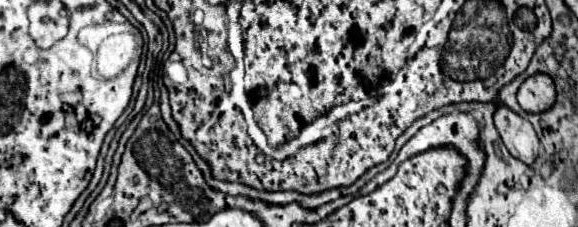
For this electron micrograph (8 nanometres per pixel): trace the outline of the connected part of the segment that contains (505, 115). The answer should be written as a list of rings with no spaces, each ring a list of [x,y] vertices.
[[[499,108],[495,112],[495,126],[509,152],[515,158],[523,160],[527,166],[531,166],[539,152],[539,138],[529,120],[523,120],[507,108]]]

